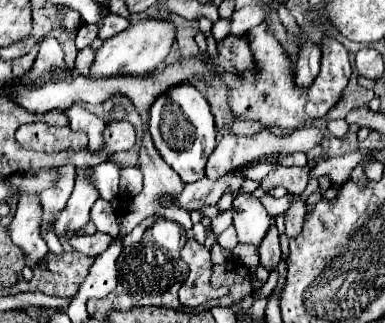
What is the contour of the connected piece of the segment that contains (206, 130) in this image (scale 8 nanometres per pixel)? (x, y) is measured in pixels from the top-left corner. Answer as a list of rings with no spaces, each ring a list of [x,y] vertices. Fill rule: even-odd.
[[[177,86],[177,90],[157,98],[149,114],[149,132],[161,158],[181,176],[183,182],[195,182],[205,174],[205,164],[217,146],[217,138],[209,102],[197,88]]]

